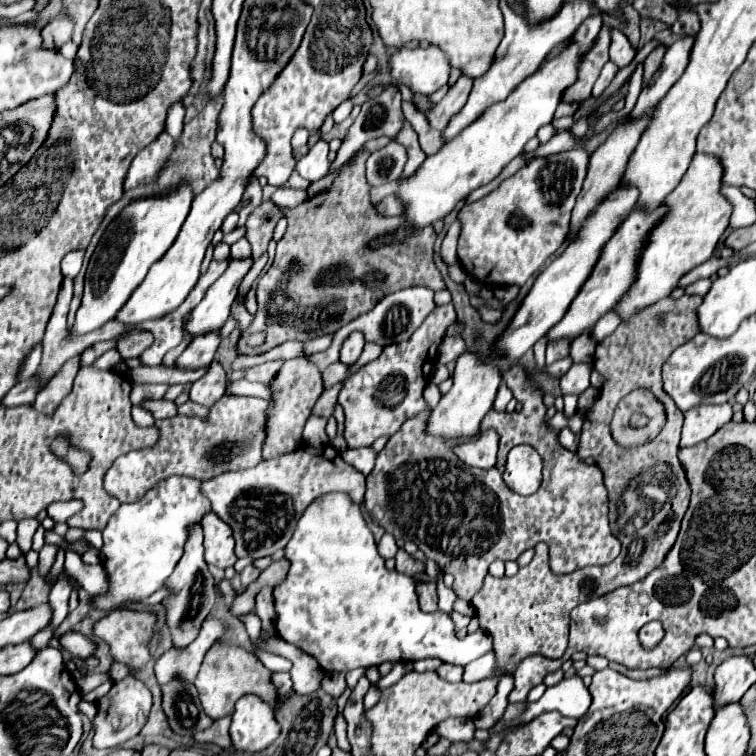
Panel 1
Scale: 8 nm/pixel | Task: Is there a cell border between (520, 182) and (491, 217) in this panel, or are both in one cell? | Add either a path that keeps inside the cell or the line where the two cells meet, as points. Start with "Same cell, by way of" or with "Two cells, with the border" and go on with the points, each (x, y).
Same cell, by way of (499, 203)

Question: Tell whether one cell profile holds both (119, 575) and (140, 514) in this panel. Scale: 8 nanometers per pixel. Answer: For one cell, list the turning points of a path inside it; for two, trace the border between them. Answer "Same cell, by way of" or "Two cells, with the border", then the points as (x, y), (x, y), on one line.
Same cell, by way of (125, 566)

